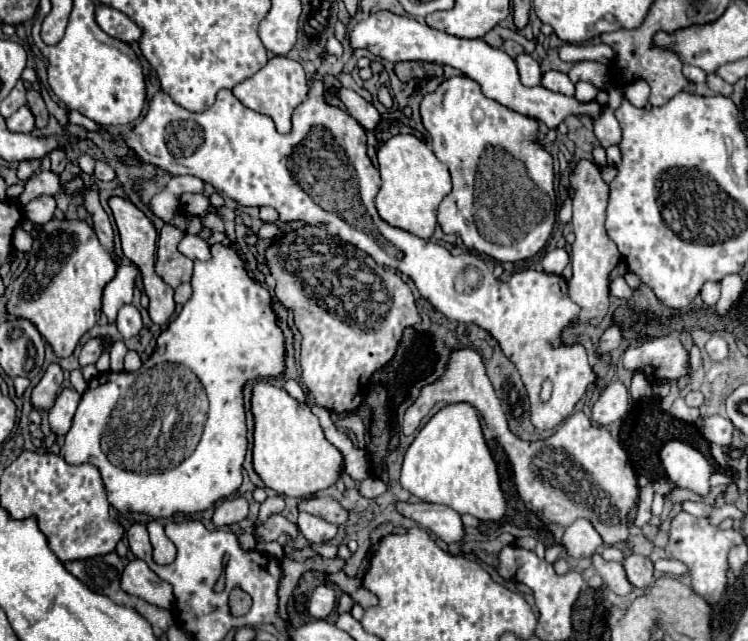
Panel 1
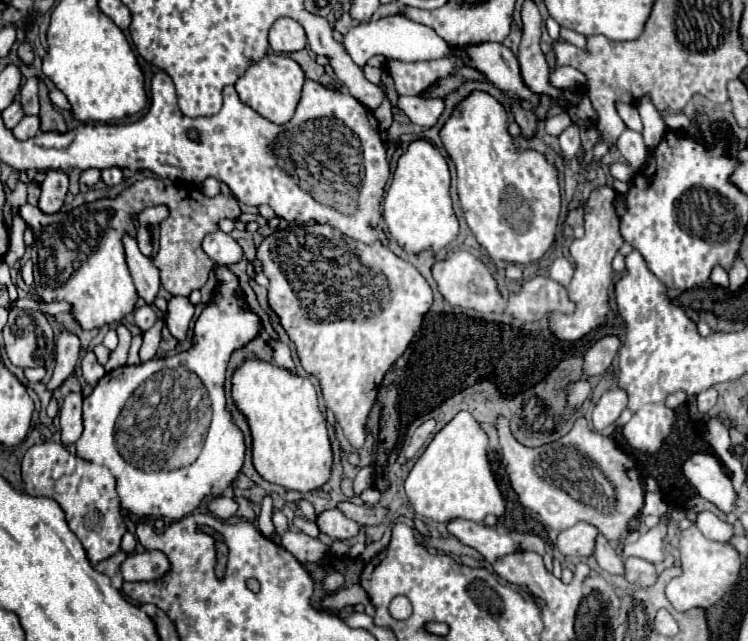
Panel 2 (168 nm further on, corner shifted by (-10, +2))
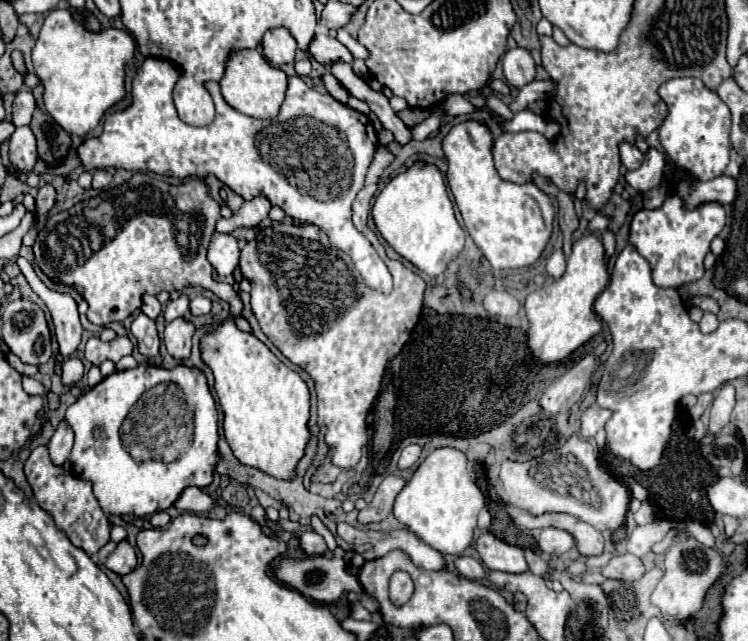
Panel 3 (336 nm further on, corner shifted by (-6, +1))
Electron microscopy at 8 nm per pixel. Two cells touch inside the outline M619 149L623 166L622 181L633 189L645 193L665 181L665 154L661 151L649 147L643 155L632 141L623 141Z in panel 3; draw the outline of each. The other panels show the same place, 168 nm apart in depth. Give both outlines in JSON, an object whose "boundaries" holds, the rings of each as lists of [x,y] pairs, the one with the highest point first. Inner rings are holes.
{"boundaries":[[[[632,141],[620,143],[620,160],[623,171],[635,171],[644,163],[644,155]]],[[[649,147],[644,154],[644,163],[635,171],[623,171],[622,181],[628,183],[633,189],[641,192],[648,192],[662,184],[666,178],[665,175],[665,154]]]]}

